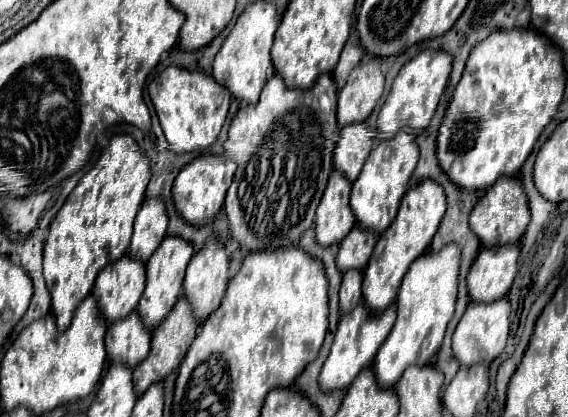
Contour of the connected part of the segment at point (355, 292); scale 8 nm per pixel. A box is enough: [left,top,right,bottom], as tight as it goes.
[340,270,362,312]

